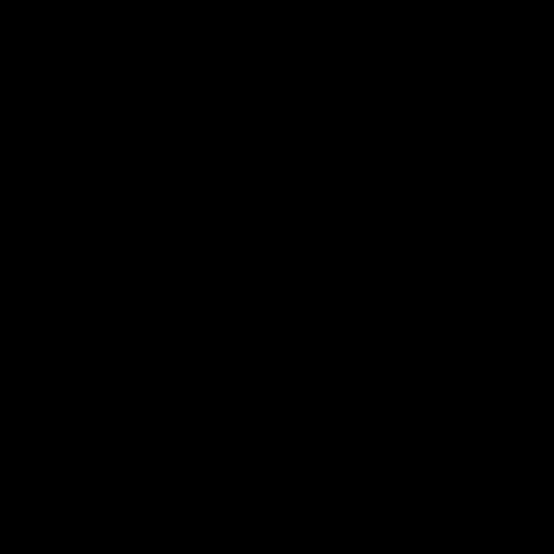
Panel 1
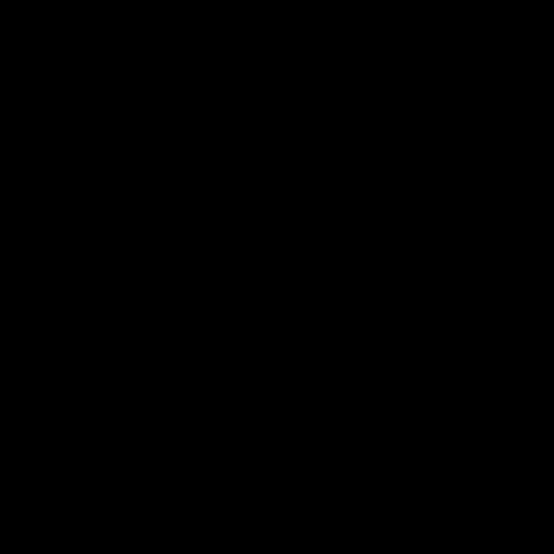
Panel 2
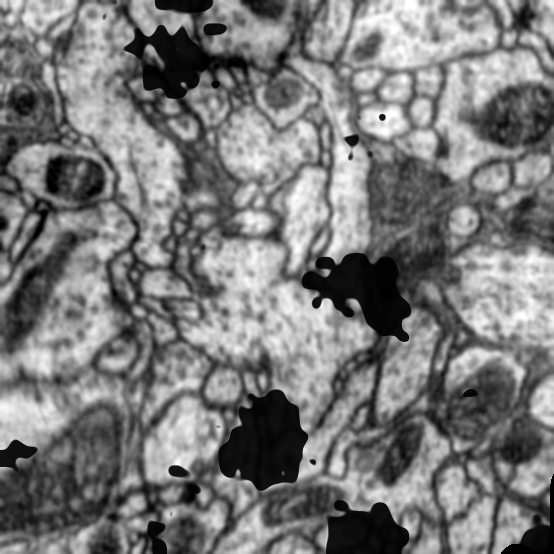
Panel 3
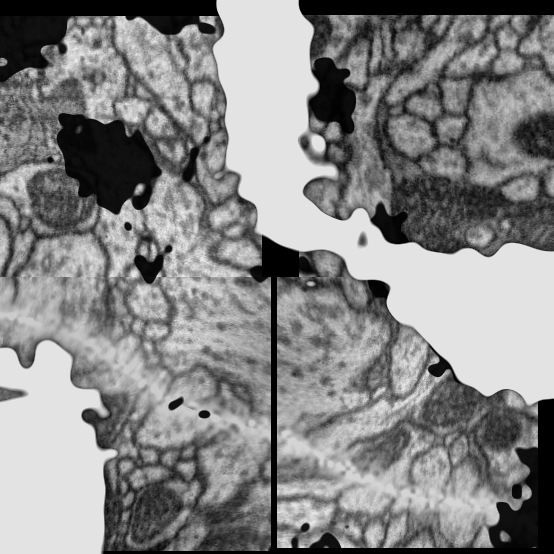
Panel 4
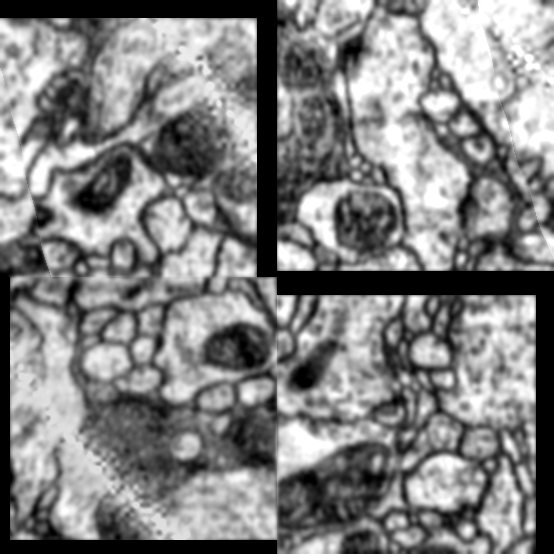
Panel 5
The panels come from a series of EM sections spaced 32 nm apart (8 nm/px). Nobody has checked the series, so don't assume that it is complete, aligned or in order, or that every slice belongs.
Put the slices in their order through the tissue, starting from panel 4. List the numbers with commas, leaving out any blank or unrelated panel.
4, 5, 3

